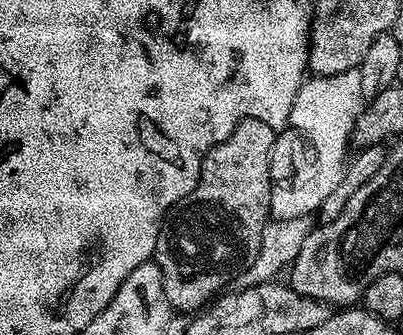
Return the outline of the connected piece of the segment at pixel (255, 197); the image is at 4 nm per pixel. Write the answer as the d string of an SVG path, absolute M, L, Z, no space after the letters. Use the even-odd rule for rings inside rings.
M242 119L233 129L233 133L229 133L229 137L225 137L225 141L218 143L205 156L201 165L199 180L188 190L186 197L168 211L165 222L159 228L159 236L157 237L153 261L161 269L161 281L165 285L165 297L169 300L172 308L176 312L191 311L190 313L195 313L200 309L206 308L228 286L226 283L230 279L232 282L232 280L240 275L258 257L259 250L261 249L261 233L263 232L264 225L269 222L270 216L269 193L271 192L271 170L269 169L269 161L271 160L271 150L275 144L276 134L273 129L269 129L269 125L265 125L265 121Z

